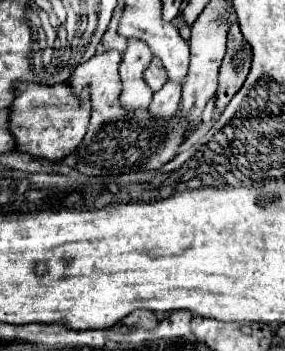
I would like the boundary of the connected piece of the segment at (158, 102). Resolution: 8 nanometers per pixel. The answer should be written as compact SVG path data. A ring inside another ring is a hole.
M168 81L160 91L154 93L152 103L150 103L150 113L154 119L172 119L174 113L180 107L182 99L182 85Z

